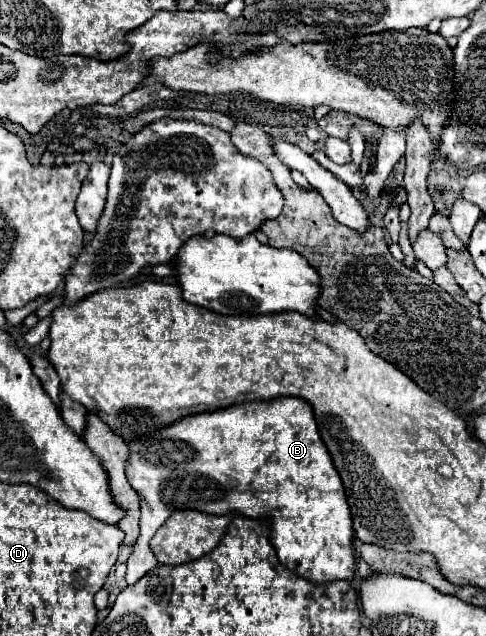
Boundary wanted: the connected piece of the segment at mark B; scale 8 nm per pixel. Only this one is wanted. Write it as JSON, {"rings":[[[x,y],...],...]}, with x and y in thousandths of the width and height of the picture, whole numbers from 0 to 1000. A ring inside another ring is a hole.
{"rings":[[[572,624],[564,631],[523,631],[362,662],[317,684],[288,687],[288,697],[267,697],[259,747],[292,788],[292,838],[259,885],[263,920],[280,917],[292,904],[325,888],[305,851],[354,810],[354,803],[366,800],[403,800],[424,803],[428,810],[465,810],[469,803],[490,803],[506,813],[556,810],[560,857],[568,860],[576,885],[588,888],[605,904],[650,920],[687,917],[700,910],[724,917],[733,910],[728,829],[720,797],[712,791],[712,772],[704,766],[704,753],[695,753],[695,741],[687,737],[675,706],[658,690],[642,637],[626,627]]]}

